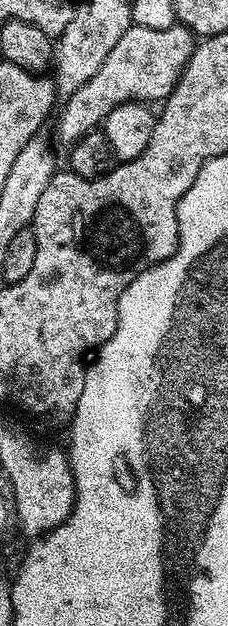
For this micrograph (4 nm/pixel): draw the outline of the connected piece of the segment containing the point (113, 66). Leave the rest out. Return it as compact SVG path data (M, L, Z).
M132 23L93 77L63 102L60 126L56 129L61 143L64 147L75 145L76 140L104 122L114 107L125 105L127 101L163 102L178 83L193 48L194 34L185 25L177 23L165 29L155 29Z

